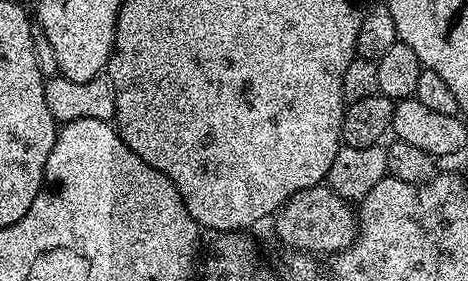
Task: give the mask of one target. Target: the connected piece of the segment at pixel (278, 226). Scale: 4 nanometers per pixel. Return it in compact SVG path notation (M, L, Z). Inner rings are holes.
M328 185L309 187L293 195L273 216L273 223L279 241L292 250L311 251L314 255L325 257L349 247L358 233L355 208Z

